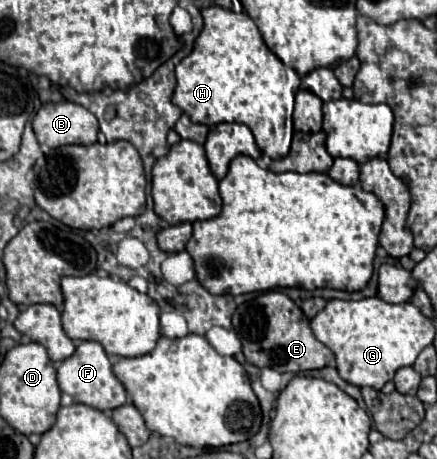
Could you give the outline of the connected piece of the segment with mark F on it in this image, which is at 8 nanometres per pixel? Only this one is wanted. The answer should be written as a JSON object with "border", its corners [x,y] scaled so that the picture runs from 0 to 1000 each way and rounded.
{"border":[[[188,743],[174,756],[174,769],[142,786],[142,795],[133,800],[133,839],[137,852],[156,856],[174,878],[192,878],[229,895],[265,891],[288,878],[288,847],[256,813],[256,791],[247,786],[233,752],[220,743]]]}

